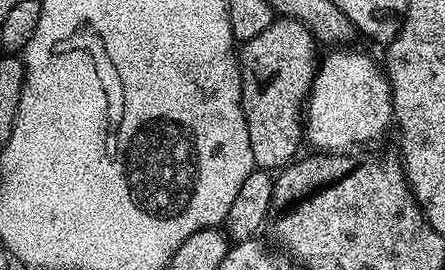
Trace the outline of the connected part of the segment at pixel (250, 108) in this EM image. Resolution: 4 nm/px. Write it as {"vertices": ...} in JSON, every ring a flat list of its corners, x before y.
{"vertices":[[276,18,262,34,249,38,238,49,243,113,256,169,282,170,300,155,299,143,305,140,307,93,317,67,315,48,315,37,301,22]]}

